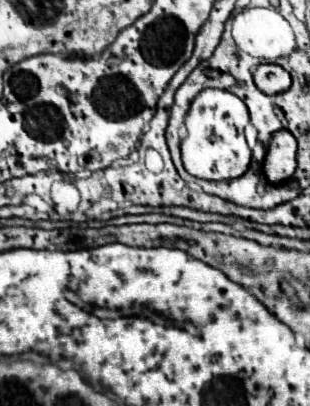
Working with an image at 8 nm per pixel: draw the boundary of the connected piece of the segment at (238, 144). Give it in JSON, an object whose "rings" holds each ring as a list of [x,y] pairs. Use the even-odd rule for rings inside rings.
{"rings":[[[207,88],[193,100],[187,116],[185,126],[187,130],[197,130],[199,134],[187,134],[187,138],[181,142],[181,156],[187,172],[191,172],[197,178],[205,180],[231,180],[245,174],[251,162],[251,148],[245,140],[245,126],[249,124],[249,112],[241,98],[227,90],[219,88]],[[193,138],[201,142],[193,142]]]}

